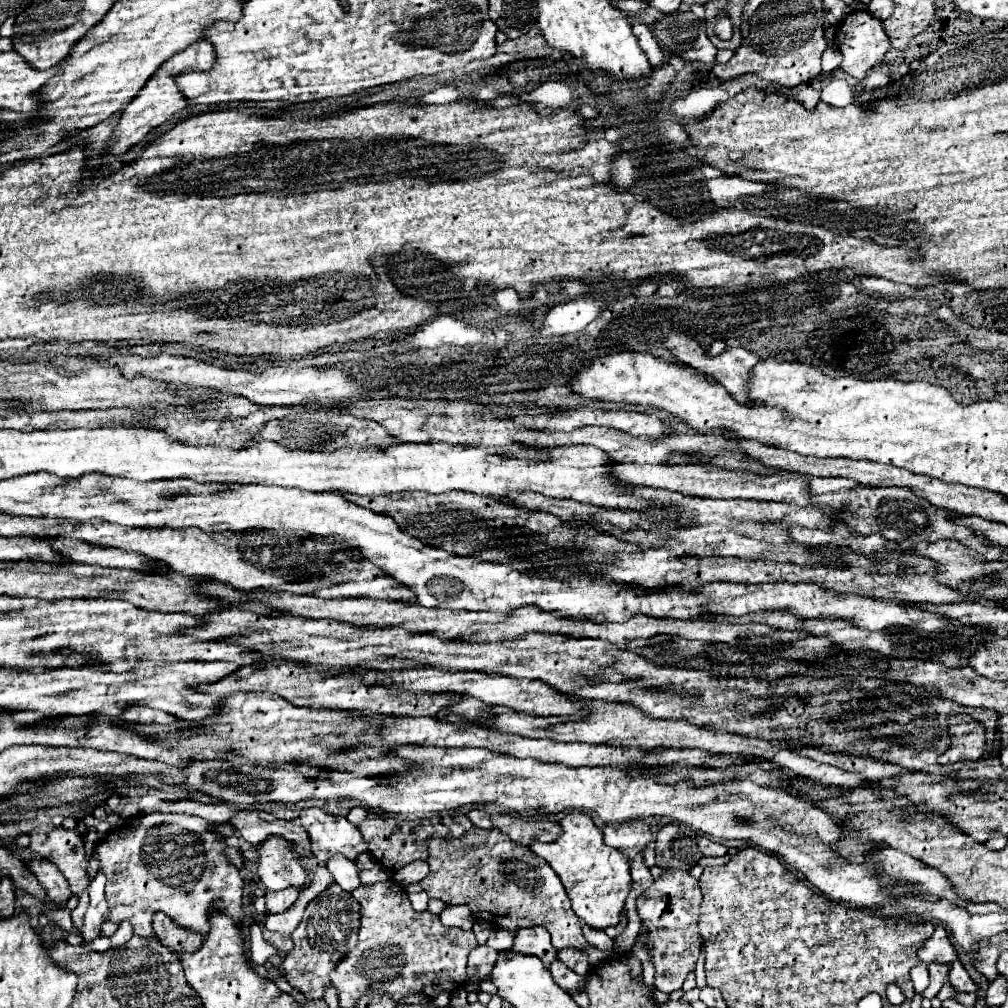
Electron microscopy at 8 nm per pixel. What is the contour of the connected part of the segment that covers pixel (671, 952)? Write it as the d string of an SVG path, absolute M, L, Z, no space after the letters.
M664 870L654 884L638 898L638 916L642 920L642 932L648 934L652 946L652 962L656 968L654 986L660 992L676 992L682 988L688 972L696 968L698 954L702 950L702 936L698 932L698 908L702 896L698 880L682 870Z

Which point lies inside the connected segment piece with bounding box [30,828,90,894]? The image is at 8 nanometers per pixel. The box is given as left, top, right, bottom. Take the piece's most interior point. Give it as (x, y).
(65, 848)

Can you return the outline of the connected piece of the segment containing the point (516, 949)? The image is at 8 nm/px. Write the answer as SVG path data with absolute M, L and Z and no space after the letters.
M524 928L522 932L516 932L512 944L514 954L528 954L528 956L542 954L542 950L548 948L550 948L550 934L544 928Z

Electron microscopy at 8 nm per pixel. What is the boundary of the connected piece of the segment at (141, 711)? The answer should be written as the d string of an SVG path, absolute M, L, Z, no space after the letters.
M130 706L122 712L120 716L122 720L126 722L140 722L140 724L170 724L170 722L176 722L176 716L170 716L170 714L164 714L160 710L152 710L148 706Z

